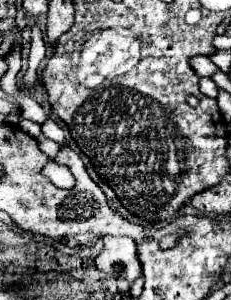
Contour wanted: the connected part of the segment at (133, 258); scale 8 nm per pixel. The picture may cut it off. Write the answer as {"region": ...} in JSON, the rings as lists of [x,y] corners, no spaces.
{"region":[[[102,237],[102,251],[96,257],[96,267],[112,277],[134,281],[142,275],[142,265],[132,237]]]}

